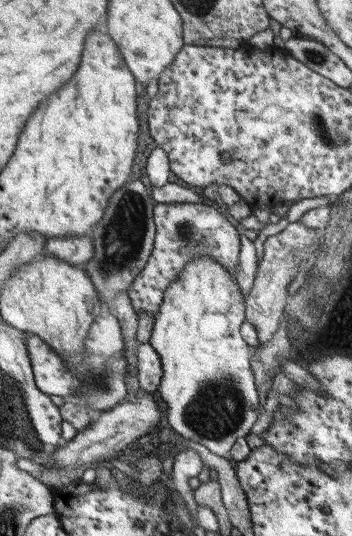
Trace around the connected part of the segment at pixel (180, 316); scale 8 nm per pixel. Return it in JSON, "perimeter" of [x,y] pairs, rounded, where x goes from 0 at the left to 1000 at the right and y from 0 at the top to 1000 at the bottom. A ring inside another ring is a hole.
{"perimeter":[[[580,478],[571,485],[551,485],[543,493],[528,493],[526,500],[509,509],[506,519],[469,543],[463,563],[440,590],[438,610],[423,636],[423,642],[446,655],[460,675],[463,701],[457,703],[449,728],[452,735],[457,735],[457,746],[474,752],[474,780],[486,799],[520,819],[537,819],[537,823],[571,828],[605,843],[605,847],[631,851],[631,854],[656,862],[662,862],[662,854],[651,847],[656,832],[668,828],[673,817],[702,815],[713,795],[730,787],[736,761],[741,761],[736,746],[730,746],[730,728],[724,728],[724,716],[719,716],[722,694],[713,694],[713,679],[707,679],[707,646],[690,638],[690,629],[682,621],[685,606],[690,597],[696,597],[696,567],[690,567],[690,549],[679,545],[679,535],[668,519],[642,506],[642,500],[634,500],[634,494],[622,493],[599,478]]]}

